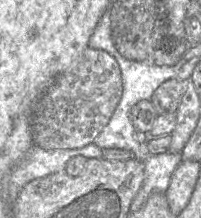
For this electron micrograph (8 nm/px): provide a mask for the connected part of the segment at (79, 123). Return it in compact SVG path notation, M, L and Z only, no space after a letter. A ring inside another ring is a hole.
M87 47L33 106L30 117L33 143L43 149L76 149L93 143L113 115L122 91L116 59L104 50Z

